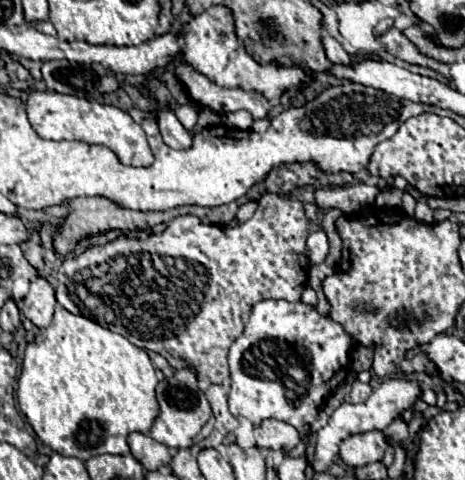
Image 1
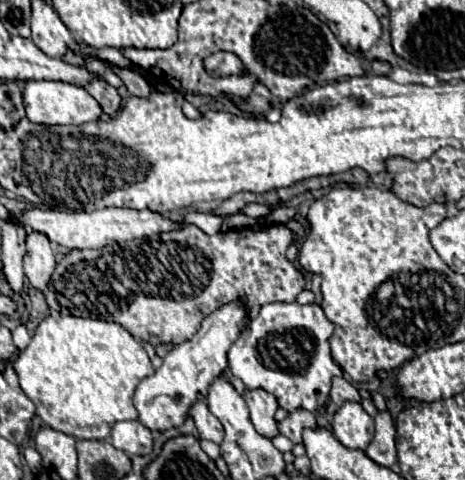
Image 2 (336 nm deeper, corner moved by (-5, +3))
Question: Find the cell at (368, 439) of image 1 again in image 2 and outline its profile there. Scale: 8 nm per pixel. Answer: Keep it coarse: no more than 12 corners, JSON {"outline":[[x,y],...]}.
{"outline":[[347,401],[333,419],[333,435],[365,451],[375,423],[359,403]]}

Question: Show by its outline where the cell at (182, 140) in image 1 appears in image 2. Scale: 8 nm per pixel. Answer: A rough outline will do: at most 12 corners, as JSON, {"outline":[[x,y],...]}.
{"outline":[[115,67],[131,95],[151,95],[151,85],[139,73]]}

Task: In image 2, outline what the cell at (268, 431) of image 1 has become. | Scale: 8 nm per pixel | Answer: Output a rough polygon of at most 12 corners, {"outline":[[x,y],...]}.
{"outline":[[263,389],[245,391],[251,421],[267,439],[279,435],[277,399]]}

